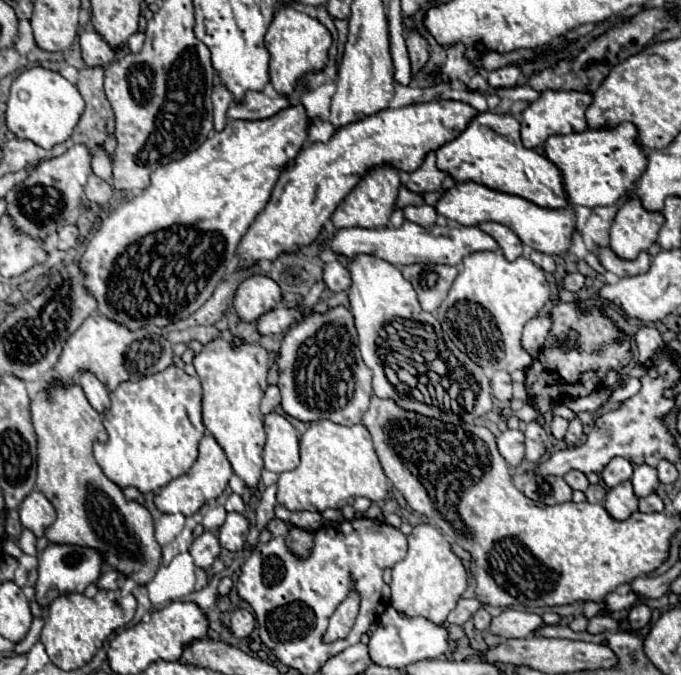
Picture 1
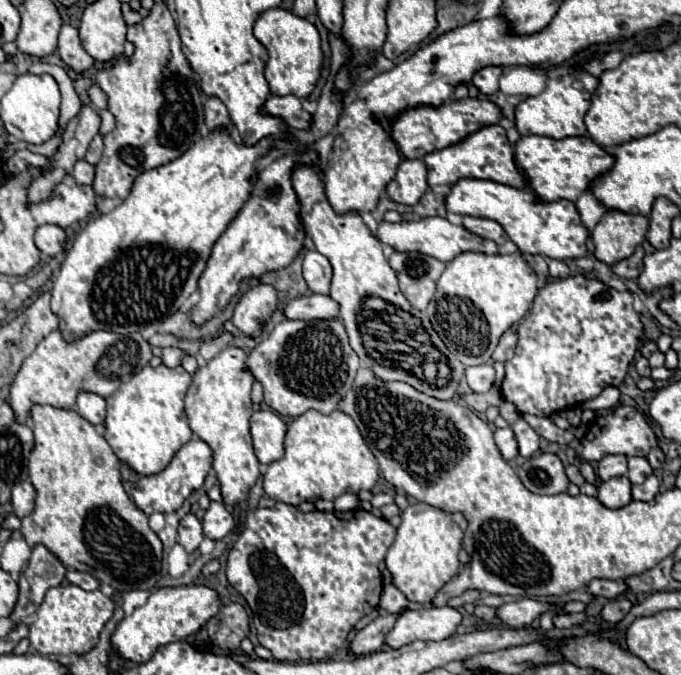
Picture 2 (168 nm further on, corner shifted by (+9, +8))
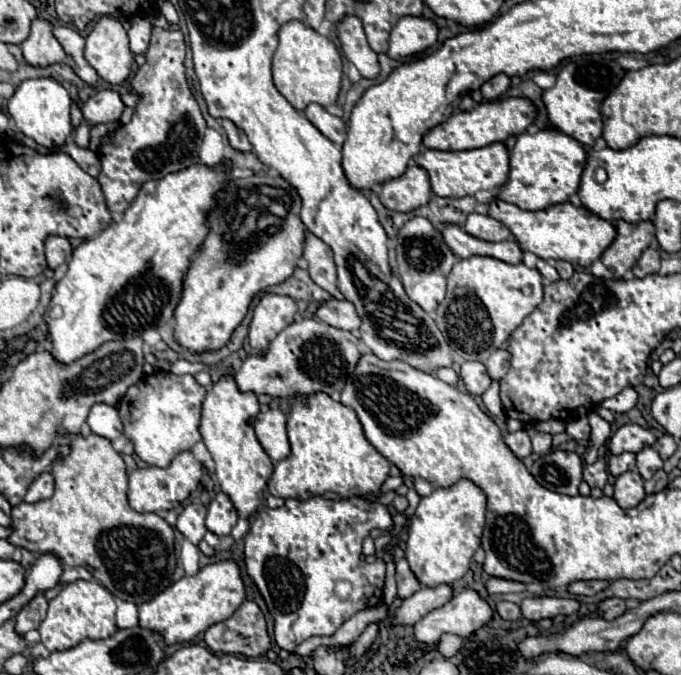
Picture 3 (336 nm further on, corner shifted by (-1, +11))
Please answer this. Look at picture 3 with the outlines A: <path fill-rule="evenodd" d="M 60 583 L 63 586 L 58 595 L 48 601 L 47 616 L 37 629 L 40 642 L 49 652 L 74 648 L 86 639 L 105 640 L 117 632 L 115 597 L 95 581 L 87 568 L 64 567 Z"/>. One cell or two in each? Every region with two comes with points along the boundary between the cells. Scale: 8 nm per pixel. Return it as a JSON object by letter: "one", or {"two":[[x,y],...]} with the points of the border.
{"A":{"two":[[94,581],[76,579],[63,584]]}}

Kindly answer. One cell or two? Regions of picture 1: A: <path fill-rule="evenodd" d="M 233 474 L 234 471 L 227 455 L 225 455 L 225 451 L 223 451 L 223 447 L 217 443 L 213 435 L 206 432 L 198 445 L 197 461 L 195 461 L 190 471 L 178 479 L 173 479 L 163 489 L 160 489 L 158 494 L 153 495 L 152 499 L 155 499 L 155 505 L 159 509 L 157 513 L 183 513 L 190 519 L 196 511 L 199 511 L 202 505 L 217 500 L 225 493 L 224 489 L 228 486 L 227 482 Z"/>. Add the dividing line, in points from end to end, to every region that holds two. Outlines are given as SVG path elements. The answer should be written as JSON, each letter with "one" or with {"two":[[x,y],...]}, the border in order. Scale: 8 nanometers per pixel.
{"A":"one"}

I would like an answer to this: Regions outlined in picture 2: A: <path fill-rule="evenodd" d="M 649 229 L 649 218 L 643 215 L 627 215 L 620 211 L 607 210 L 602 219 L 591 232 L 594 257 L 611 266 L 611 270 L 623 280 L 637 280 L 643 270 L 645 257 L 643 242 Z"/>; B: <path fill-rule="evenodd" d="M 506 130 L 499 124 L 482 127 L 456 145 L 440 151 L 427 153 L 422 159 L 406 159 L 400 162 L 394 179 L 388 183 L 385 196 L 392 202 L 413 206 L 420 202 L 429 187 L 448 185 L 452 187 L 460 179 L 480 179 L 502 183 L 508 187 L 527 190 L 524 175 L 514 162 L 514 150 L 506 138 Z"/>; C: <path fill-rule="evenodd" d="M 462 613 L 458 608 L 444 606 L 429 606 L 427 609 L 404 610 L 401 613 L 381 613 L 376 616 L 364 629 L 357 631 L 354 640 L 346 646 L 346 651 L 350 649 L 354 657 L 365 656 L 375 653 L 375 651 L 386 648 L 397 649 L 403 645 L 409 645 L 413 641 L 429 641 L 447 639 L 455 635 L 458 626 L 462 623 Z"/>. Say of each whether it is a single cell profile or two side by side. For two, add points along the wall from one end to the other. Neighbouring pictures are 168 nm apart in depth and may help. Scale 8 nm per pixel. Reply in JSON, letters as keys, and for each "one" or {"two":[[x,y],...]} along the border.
{"A":{"two":[[641,245],[629,256],[622,258],[611,266]]},"B":{"two":[[422,159],[426,167],[426,181],[429,186]]},"C":{"two":[[406,610],[385,635],[385,646]]}}

